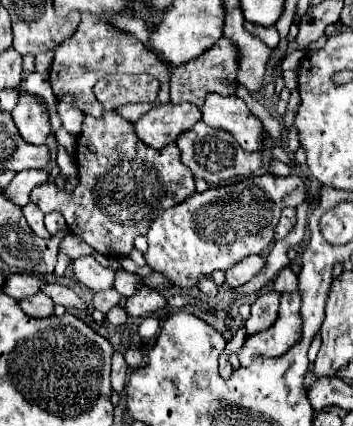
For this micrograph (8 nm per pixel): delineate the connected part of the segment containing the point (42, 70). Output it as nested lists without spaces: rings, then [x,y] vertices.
[[[49,50],[47,52],[38,54],[35,56],[35,72],[42,75],[48,75],[51,69],[51,64],[54,57],[54,51]]]

